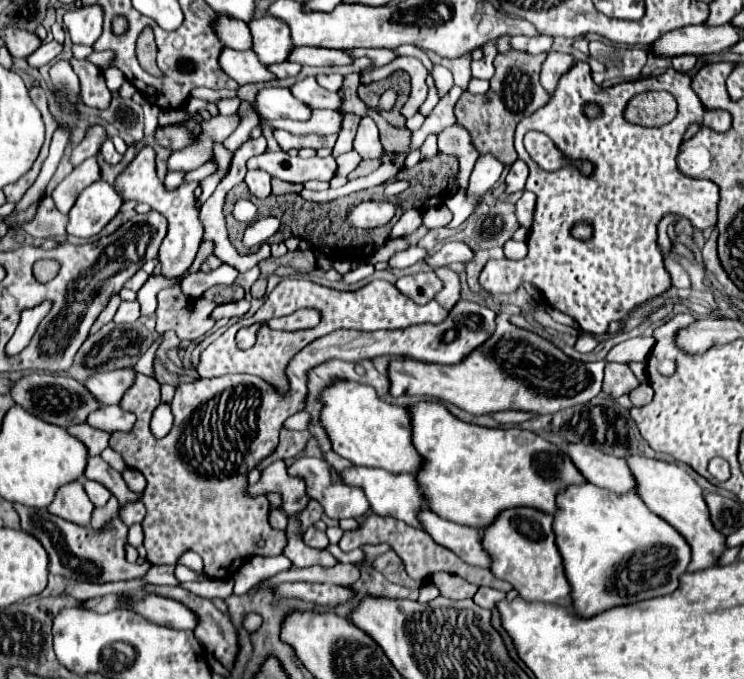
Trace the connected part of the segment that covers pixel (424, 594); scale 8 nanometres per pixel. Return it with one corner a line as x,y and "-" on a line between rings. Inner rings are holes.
430,581
424,582
420,588
418,602
426,604
440,595
438,588

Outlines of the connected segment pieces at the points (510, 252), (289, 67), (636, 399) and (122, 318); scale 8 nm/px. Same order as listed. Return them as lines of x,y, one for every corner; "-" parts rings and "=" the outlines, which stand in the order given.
510,239
510,241
504,243
504,255
506,255
506,259
524,259
526,253
528,253
528,249
526,249
524,241
=
290,61
268,65
268,69
270,69
278,79
282,79
282,77
290,77
290,75
298,75
298,73
300,73
300,65
290,63
=
640,385
636,387
636,391
630,391
630,401
634,407
640,407
640,405
646,405
652,397
652,387
650,385
=
122,301
114,315
114,321
116,323
134,323
138,317
140,317
140,303
138,301

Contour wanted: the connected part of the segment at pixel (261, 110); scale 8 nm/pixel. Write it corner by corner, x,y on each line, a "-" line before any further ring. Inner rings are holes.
266,87
256,93
252,109
260,119
298,119
310,117
310,107
296,101
284,87

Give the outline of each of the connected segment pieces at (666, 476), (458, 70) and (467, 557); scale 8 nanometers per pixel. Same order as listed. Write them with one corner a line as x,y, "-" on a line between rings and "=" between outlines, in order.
630,457
626,461
636,477
638,495
646,503
646,507
652,513
658,513
674,529
678,529
680,535
688,541
692,549
692,561
688,565
688,571
694,573
716,565
718,555
722,555
728,549
728,545
726,545
726,537
718,533
718,529
710,523
710,511
704,501
704,489
676,463
666,463
648,457
=
426,51
426,53
428,53
428,57
430,57
434,63
448,67
448,69
452,71
452,75
454,75
454,83
456,83
458,87
466,89
466,83
468,83
468,79
470,79
470,61
472,61
470,53
466,53
466,55
458,57
458,59
446,59
446,57
440,57
440,55
432,53
432,51
=
422,509
418,519
422,519
424,531
432,535
432,539
444,547
448,547
450,551
454,551
462,561
476,565
476,567
486,567
490,569
490,555
486,553
486,549
482,547
480,541
480,531
474,527
466,527
466,525
458,525
452,523
448,519
442,519
440,515
436,515
430,509

